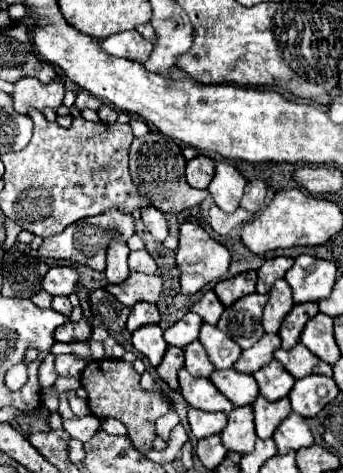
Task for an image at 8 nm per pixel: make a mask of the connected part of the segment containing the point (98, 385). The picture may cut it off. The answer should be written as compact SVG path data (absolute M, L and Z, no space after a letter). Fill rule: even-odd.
M108 358L92 360L84 368L84 372L80 376L80 384L90 396L88 402L90 402L90 412L94 416L98 416L100 420L116 418L116 420L124 422L124 426L130 432L132 444L140 452L152 450L152 440L156 438L154 422L156 422L156 418L160 418L162 414L168 412L170 404L156 390L154 392L144 392L140 388L140 374L134 370L134 366L130 362L108 360Z

